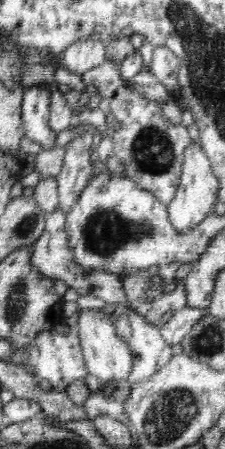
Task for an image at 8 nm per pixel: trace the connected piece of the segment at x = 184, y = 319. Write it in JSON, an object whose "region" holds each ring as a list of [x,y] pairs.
{"region":[[[189,306],[173,312],[171,318],[159,326],[159,331],[165,341],[173,346],[179,344],[182,338],[189,334],[189,331],[199,319],[209,314],[209,309],[191,308]]]}

